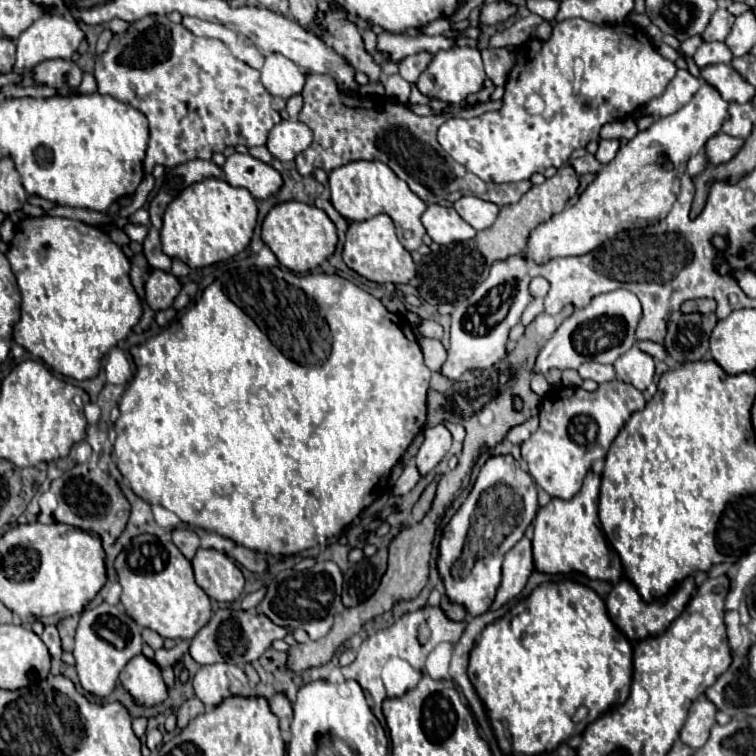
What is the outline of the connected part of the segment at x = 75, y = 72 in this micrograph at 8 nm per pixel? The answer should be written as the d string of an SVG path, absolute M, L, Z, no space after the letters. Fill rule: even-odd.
M55 58L53 62L39 62L33 68L33 78L37 84L45 84L51 88L77 88L81 82L83 72L79 70L79 66L71 60L61 60Z

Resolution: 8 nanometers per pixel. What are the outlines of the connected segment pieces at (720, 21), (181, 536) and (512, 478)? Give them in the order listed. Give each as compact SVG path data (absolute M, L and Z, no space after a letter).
M719 8L713 16L709 26L703 32L703 40L705 42L713 42L713 40L725 40L729 36L729 30L735 22L735 16L729 14L725 8Z
M173 530L173 542L185 558L193 558L199 548L199 536L193 530Z
M511 454L491 456L481 468L469 500L475 502L475 508L465 550L461 552L461 558L451 566L451 572L441 578L445 582L447 596L453 602L463 604L471 616L479 616L493 604L497 586L501 582L501 562L505 552L523 538L527 526L539 510L537 486Z

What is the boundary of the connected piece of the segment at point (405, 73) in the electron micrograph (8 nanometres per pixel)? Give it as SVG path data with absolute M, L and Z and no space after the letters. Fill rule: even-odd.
M421 52L421 54L413 54L413 56L409 56L409 58L403 58L401 62L399 62L399 74L409 82L409 84L413 84L413 82L417 82L417 78L419 78L419 74L427 68L427 64L431 62L431 54L429 52Z

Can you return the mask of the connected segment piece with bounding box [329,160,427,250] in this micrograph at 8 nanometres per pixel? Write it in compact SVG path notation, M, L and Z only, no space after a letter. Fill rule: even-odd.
M357 160L357 162L351 162L351 164L339 166L329 174L329 186L331 186L331 202L343 218L347 218L347 220L369 220L377 214L387 214L387 216L391 216L391 220L395 222L395 226L401 232L403 230L413 232L415 250L421 246L421 240L425 236L425 228L421 224L421 214L425 212L427 206L383 162Z

